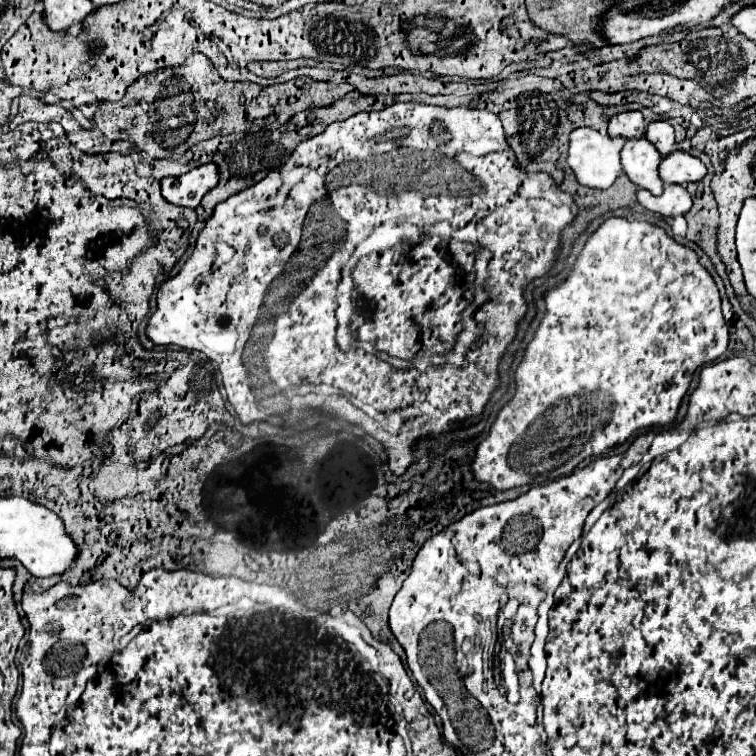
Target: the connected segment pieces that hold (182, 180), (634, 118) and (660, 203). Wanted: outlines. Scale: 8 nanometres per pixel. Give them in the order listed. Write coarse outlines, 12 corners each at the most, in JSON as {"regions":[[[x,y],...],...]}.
{"regions":[[[213,162],[161,180],[163,198],[197,208],[217,186]],[[623,112],[611,118],[611,138],[643,138],[641,112]],[[665,186],[661,196],[647,190],[637,200],[665,218],[683,216],[691,196],[683,186]]]}

